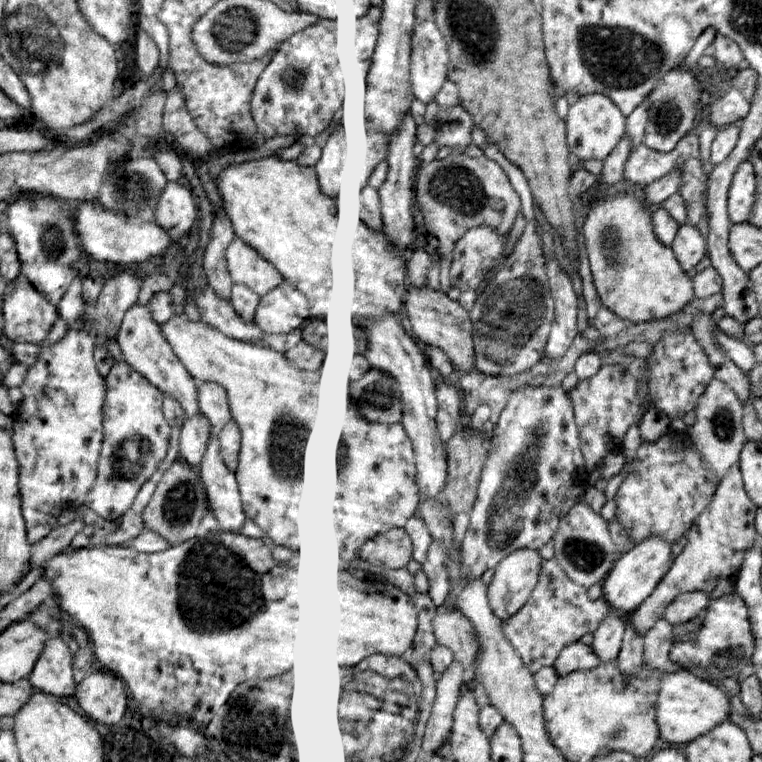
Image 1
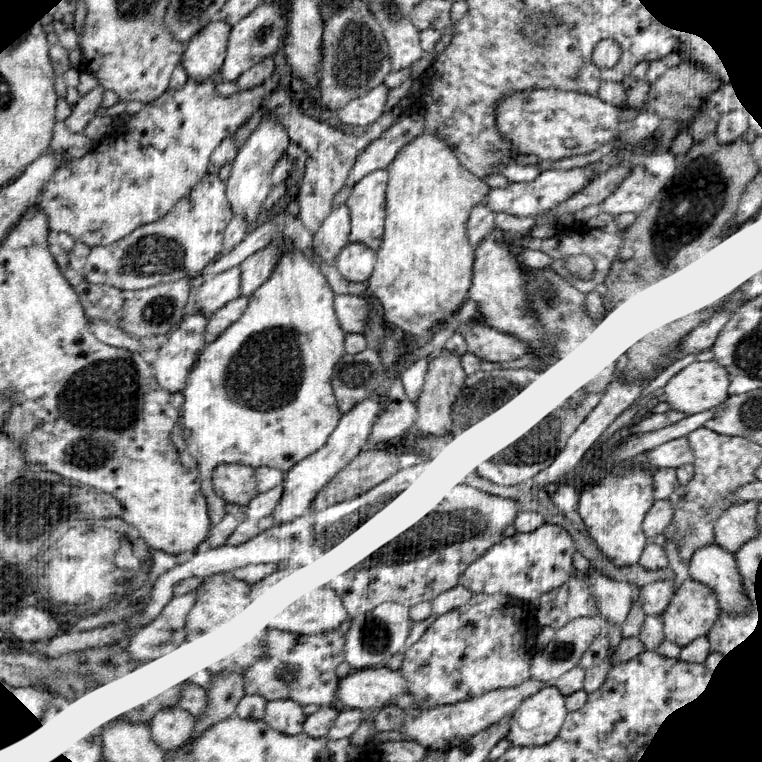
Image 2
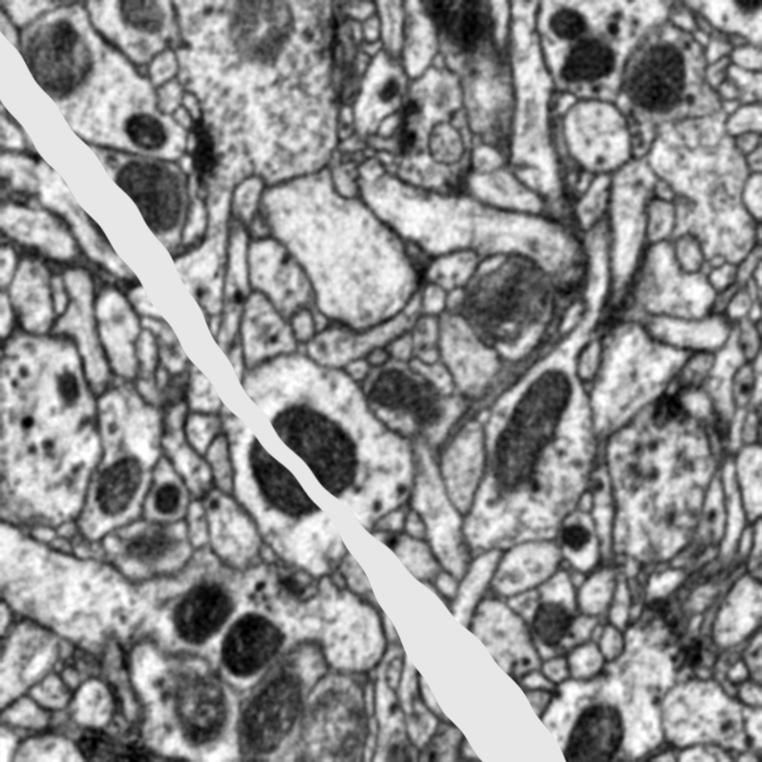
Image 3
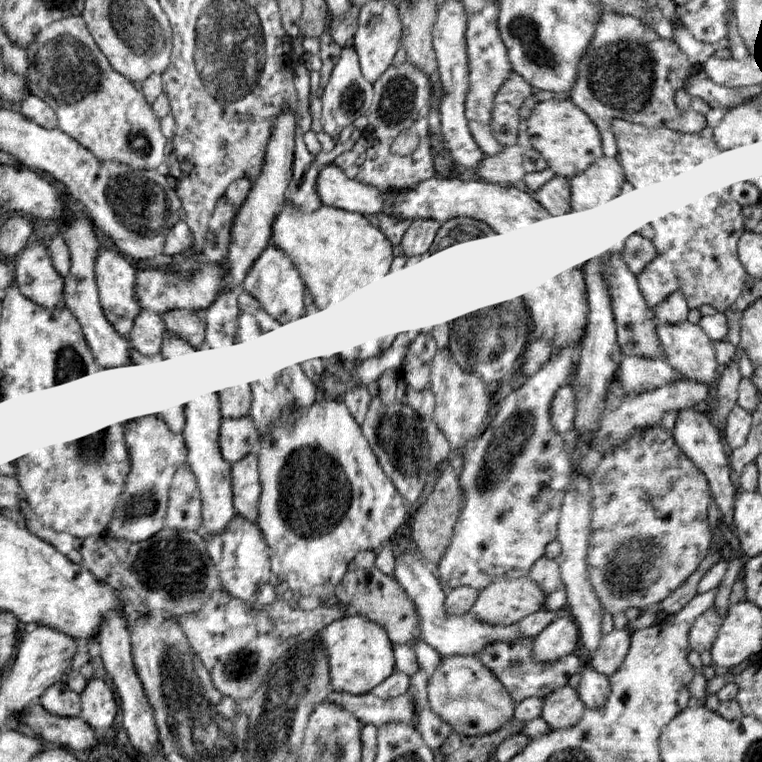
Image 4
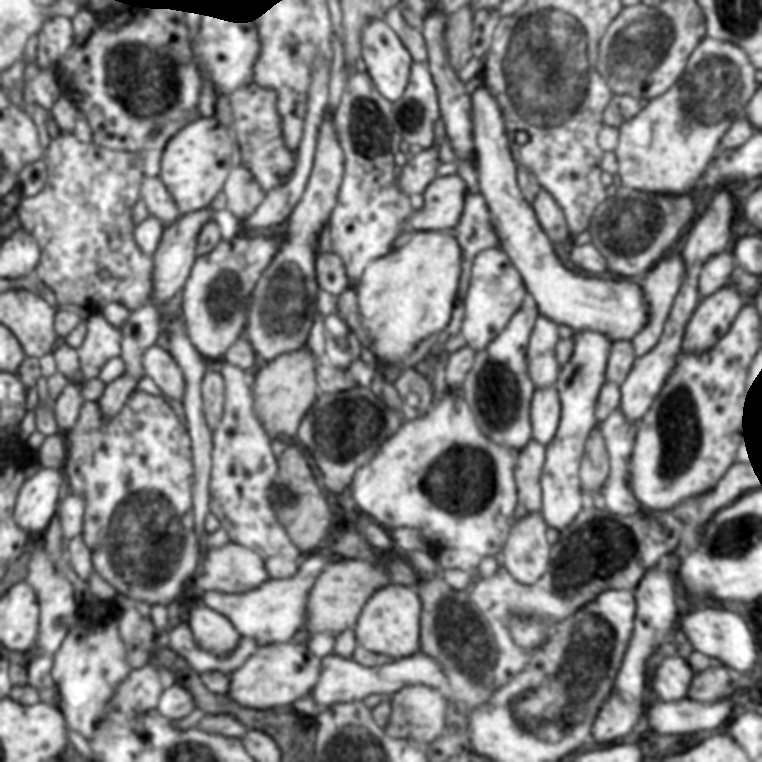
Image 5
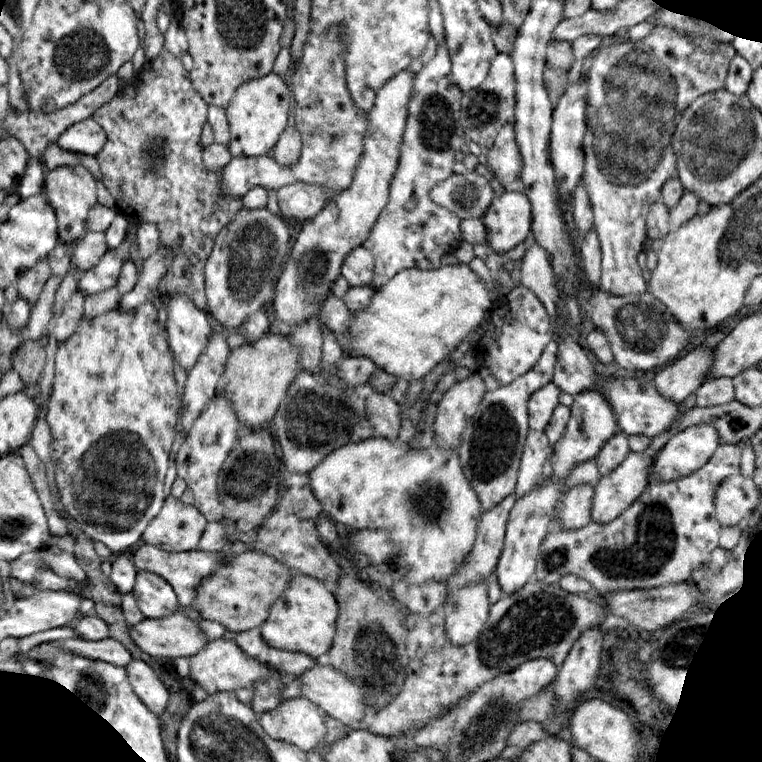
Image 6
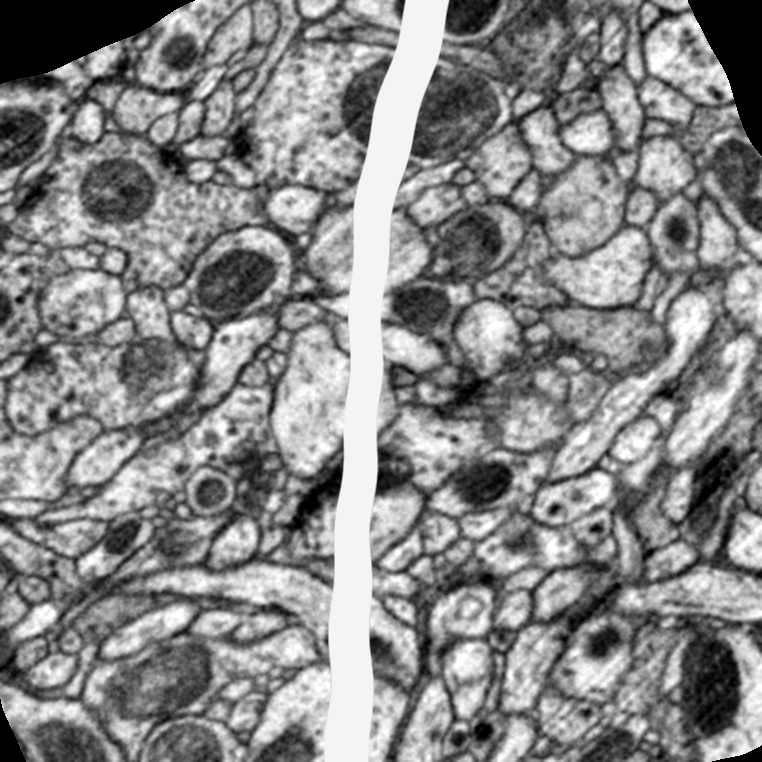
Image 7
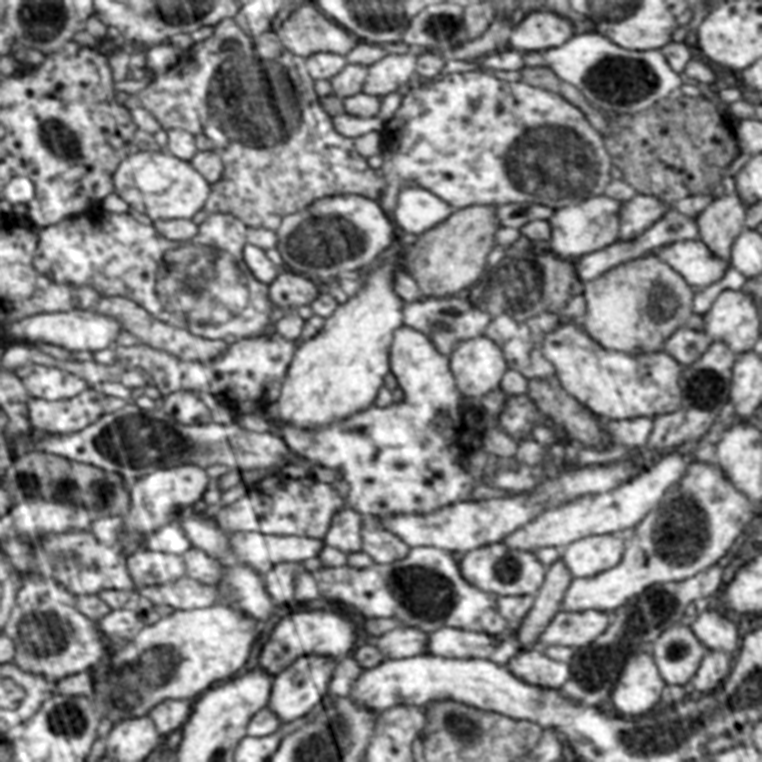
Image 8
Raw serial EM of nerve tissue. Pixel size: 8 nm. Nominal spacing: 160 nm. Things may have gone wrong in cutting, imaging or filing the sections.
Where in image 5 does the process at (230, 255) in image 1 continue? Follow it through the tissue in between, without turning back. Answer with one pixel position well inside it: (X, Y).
(495, 293)

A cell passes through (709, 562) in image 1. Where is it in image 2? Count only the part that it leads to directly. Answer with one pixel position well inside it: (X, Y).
(442, 727)

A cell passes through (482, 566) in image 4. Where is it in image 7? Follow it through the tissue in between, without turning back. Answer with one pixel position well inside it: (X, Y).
(431, 208)

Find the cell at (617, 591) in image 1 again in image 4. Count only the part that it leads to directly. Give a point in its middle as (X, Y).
(557, 641)

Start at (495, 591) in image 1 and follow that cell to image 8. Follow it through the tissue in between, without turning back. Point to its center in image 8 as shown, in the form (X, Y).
(579, 230)

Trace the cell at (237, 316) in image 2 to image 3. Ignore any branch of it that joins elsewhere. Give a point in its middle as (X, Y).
(219, 456)

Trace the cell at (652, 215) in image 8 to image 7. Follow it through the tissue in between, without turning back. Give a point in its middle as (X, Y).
(540, 129)

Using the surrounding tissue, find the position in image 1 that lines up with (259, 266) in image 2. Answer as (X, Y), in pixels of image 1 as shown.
(207, 392)

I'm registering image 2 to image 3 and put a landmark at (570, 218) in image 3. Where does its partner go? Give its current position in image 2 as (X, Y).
(610, 422)

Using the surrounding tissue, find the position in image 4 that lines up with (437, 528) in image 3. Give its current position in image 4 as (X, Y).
(409, 570)

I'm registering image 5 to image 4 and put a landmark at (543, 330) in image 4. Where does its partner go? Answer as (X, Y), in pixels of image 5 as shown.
(223, 317)

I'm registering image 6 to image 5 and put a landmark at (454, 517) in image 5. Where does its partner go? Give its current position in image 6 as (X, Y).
(406, 535)

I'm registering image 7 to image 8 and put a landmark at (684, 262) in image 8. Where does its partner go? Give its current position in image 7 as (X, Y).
(605, 134)

